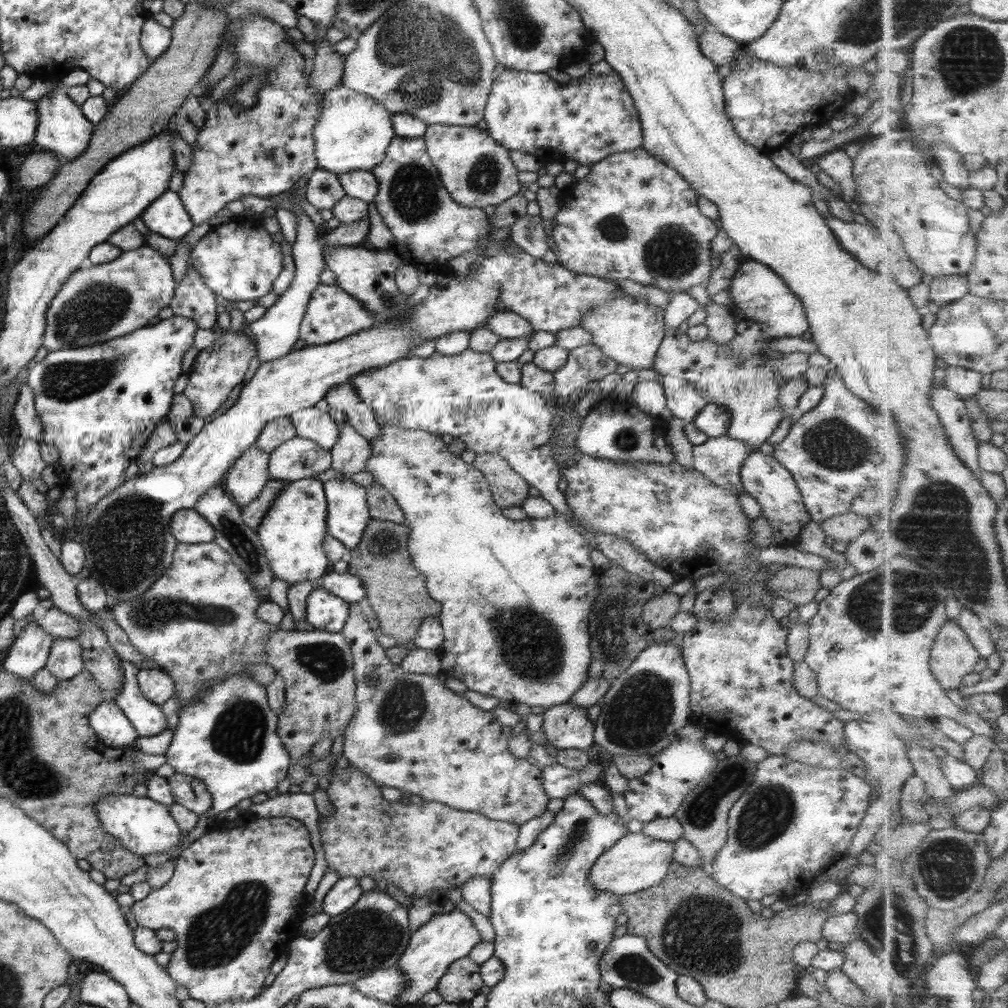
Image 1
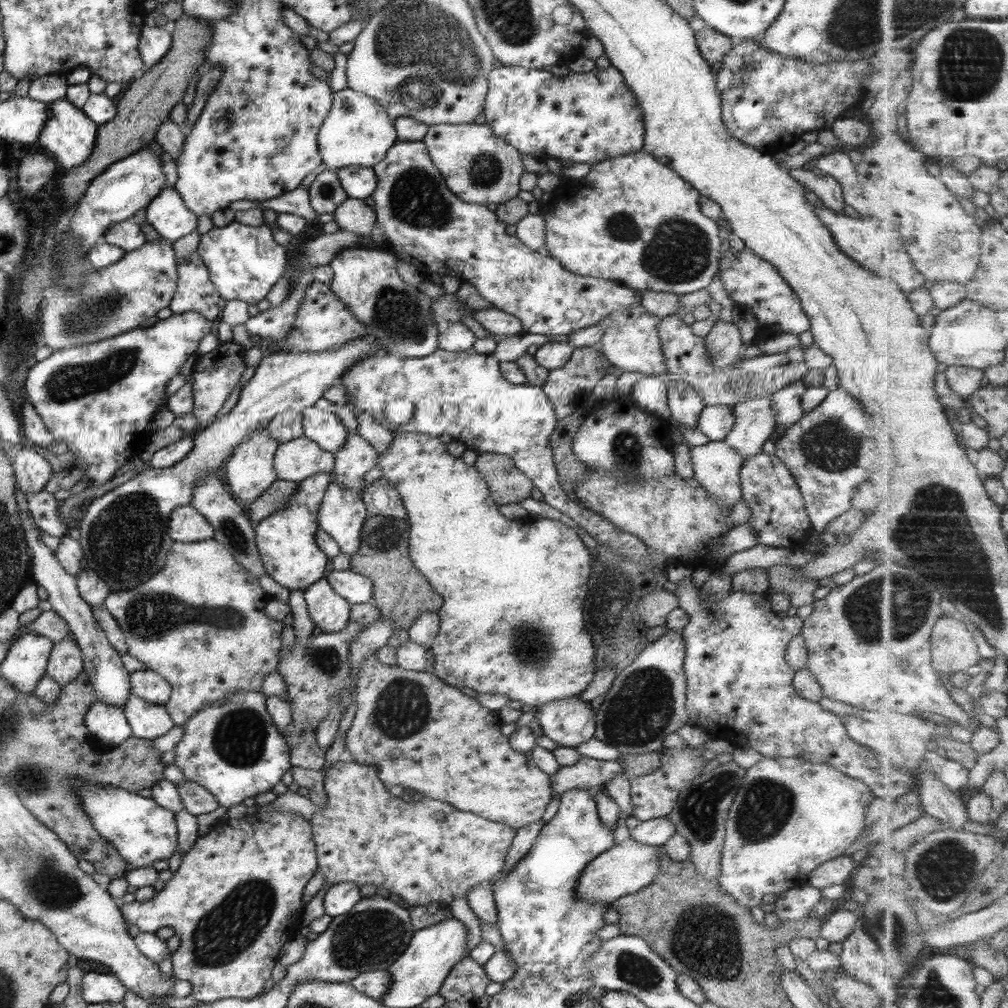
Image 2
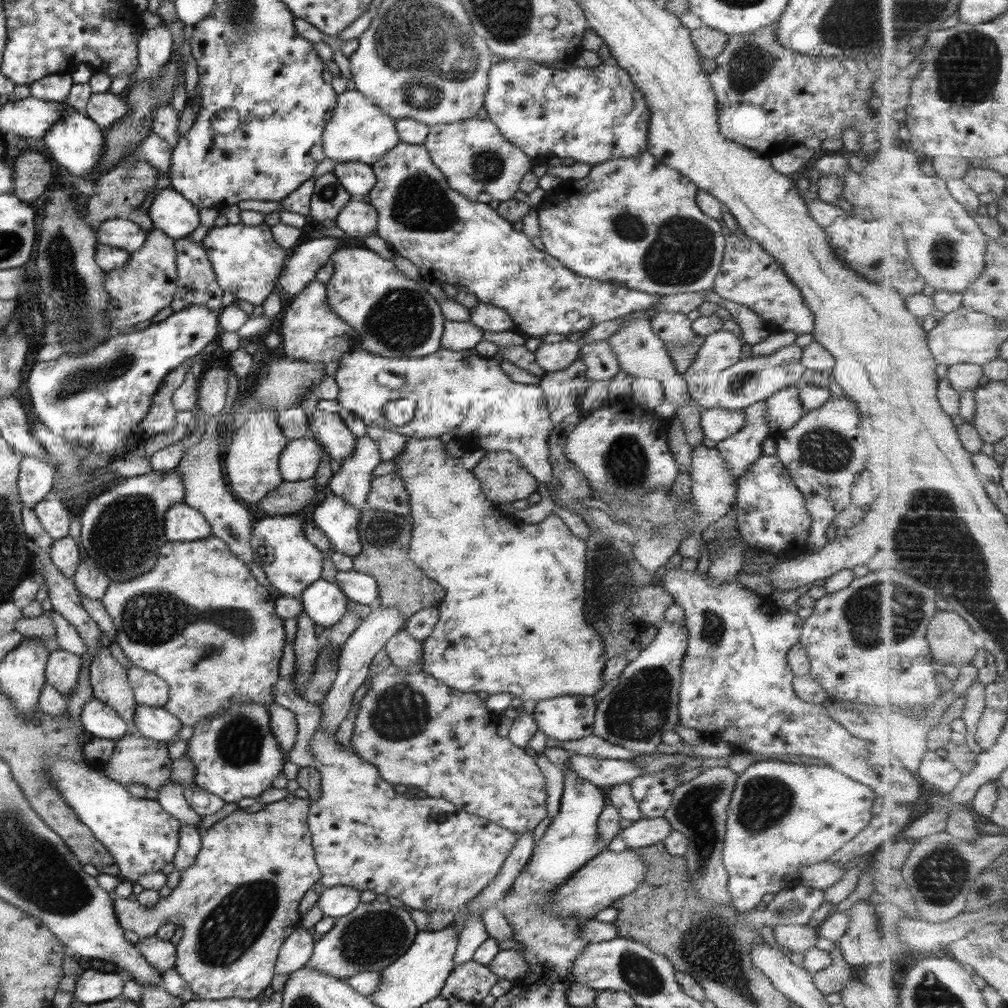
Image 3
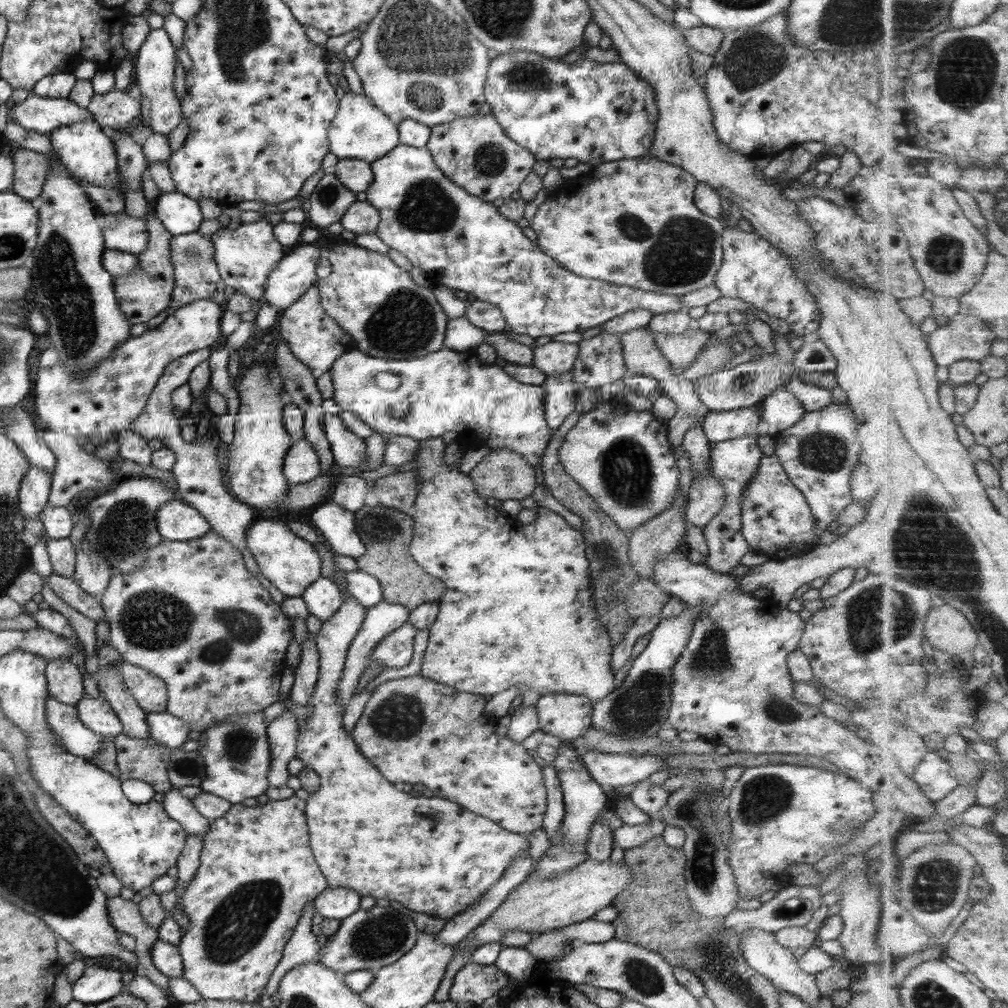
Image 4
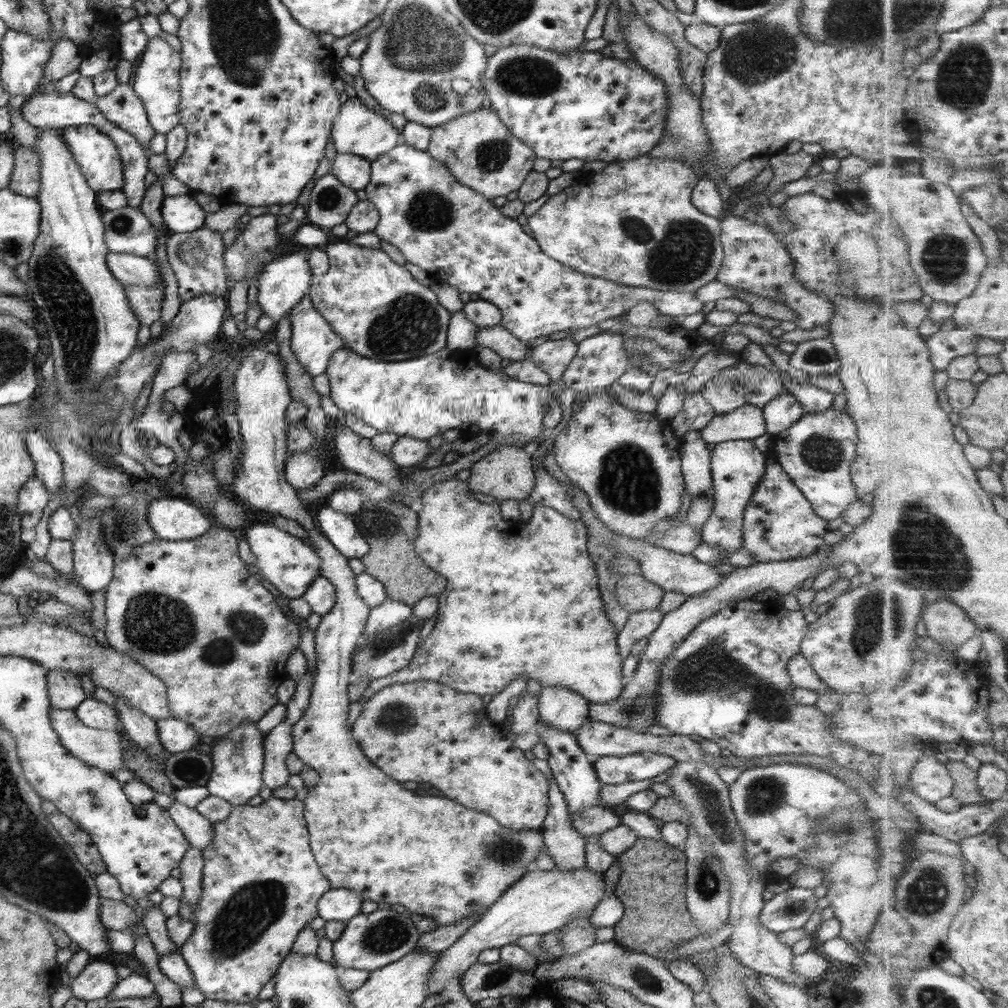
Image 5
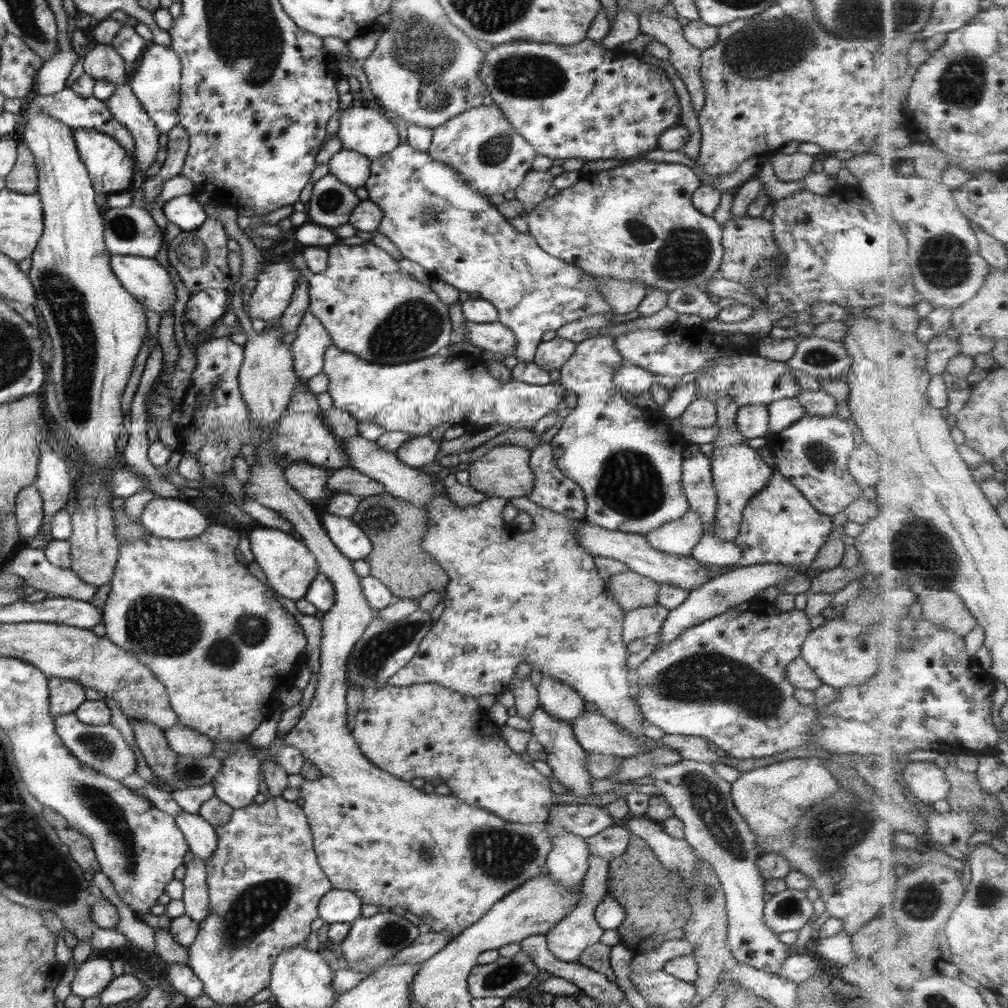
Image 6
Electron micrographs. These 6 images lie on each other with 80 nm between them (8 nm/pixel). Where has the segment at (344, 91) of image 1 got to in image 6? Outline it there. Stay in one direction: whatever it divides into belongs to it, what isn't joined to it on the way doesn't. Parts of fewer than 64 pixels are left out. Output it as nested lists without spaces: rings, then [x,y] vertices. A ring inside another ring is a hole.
[[[353,103],[338,116],[336,137],[343,150],[353,150],[370,161],[387,154],[400,143],[389,117]]]

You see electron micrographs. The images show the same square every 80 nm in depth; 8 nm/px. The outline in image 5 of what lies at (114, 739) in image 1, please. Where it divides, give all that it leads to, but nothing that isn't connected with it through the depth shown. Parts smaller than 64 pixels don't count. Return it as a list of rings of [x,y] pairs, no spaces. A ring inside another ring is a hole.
[[[93,697],[84,698],[75,708],[74,713],[81,724],[96,730],[116,730],[117,718],[114,708]]]

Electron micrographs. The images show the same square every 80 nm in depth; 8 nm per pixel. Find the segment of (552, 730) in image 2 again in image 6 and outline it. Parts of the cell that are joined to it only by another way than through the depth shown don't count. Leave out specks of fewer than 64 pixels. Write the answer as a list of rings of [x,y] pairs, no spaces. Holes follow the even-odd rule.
[[[542,677],[536,691],[538,707],[555,720],[570,724],[584,711],[581,696],[570,686],[552,678]]]

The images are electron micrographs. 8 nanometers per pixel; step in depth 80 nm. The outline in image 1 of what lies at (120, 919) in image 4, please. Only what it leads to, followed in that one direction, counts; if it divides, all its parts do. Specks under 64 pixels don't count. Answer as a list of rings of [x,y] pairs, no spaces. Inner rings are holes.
[[[249,816],[249,820],[242,819],[241,824],[223,822],[217,826],[217,830],[207,830],[186,848],[183,848],[176,858],[173,875],[166,884],[152,889],[147,896],[132,903],[128,909],[135,917],[137,925],[154,931],[159,929],[173,931],[177,946],[170,952],[171,957],[164,969],[173,982],[179,986],[185,986],[184,996],[203,1002],[207,1007],[213,1007],[229,1000],[251,1000],[263,990],[264,978],[269,974],[271,962],[275,956],[286,952],[287,945],[299,934],[298,926],[305,917],[304,910],[307,907],[308,898],[305,897],[304,888],[314,864],[314,850],[310,844],[310,832],[301,821],[293,818],[253,818]]]

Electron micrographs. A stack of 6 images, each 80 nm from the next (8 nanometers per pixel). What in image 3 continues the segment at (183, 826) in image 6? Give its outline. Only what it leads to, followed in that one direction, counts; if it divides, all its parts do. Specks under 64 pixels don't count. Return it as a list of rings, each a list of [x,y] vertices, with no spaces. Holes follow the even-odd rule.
[[[171,782],[161,785],[157,790],[156,802],[159,807],[173,816],[178,822],[187,823],[197,828],[197,822],[201,817],[189,808],[189,804],[183,797],[181,786]]]

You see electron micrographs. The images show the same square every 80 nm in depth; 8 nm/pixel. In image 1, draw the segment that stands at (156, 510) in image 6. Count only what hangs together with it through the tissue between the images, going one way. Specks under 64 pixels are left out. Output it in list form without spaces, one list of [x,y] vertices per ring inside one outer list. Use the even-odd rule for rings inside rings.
[[[194,509],[178,510],[170,520],[170,534],[181,544],[203,544],[214,539],[210,524]]]

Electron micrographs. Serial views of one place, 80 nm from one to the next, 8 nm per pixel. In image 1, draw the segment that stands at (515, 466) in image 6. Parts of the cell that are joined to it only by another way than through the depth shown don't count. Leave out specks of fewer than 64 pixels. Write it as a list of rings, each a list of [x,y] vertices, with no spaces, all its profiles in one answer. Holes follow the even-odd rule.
[[[496,452],[476,454],[472,465],[484,476],[500,509],[520,506],[528,497],[528,484]]]

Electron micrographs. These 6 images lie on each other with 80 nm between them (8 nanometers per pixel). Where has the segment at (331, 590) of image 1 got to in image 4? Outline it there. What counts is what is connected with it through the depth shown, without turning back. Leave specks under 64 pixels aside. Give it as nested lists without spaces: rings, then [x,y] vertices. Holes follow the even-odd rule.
[[[363,571],[344,572],[346,592],[363,608],[371,608],[382,600],[382,592],[378,580]]]

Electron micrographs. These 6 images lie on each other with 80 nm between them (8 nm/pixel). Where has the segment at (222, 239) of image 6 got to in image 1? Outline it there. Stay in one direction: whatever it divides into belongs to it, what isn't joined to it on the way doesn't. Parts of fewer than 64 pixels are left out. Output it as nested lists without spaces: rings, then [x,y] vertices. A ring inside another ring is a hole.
[[[189,266],[184,278],[176,284],[168,306],[173,315],[191,319],[197,329],[216,330],[215,295],[201,282],[193,267]]]

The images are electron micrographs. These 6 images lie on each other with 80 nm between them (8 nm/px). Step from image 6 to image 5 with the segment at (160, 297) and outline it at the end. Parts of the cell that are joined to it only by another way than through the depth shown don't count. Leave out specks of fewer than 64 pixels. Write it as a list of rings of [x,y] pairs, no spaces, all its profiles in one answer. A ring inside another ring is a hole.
[[[107,252],[106,264],[121,286],[155,286],[159,280],[155,265],[146,257]]]

